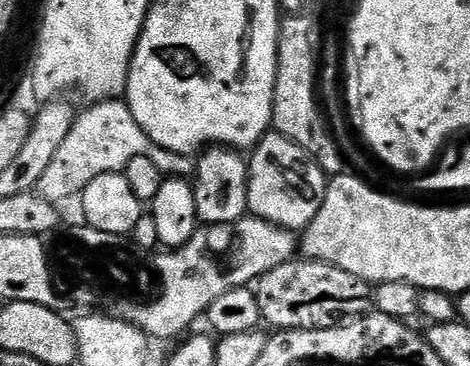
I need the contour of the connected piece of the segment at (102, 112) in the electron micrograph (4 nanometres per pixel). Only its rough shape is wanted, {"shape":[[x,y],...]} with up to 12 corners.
{"shape":[[123,98],[77,114],[36,191],[57,205],[150,157],[191,180],[196,159],[162,149]]}

